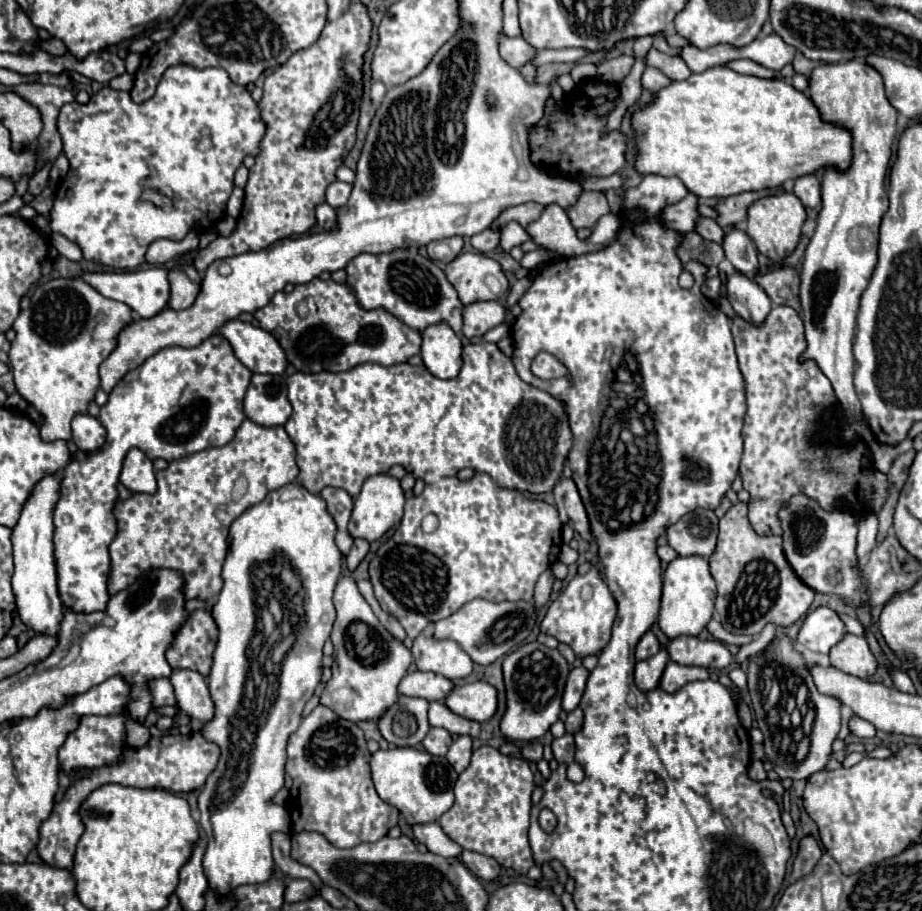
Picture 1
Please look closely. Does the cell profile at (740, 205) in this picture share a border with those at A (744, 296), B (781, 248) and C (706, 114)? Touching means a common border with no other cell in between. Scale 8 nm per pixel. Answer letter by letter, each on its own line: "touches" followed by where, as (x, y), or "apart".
A: apart
B: touches (755, 201)
C: touches (748, 191)

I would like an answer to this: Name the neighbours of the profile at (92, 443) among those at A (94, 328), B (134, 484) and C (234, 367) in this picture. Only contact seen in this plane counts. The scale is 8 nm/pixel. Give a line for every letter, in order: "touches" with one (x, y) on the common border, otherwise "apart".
A: touches (71, 422)
B: apart
C: touches (104, 439)

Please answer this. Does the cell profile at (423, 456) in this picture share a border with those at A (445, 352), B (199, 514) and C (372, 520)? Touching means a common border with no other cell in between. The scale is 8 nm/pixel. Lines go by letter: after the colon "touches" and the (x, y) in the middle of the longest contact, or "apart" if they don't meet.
A: touches (449, 378)
B: touches (294, 450)
C: touches (366, 479)

